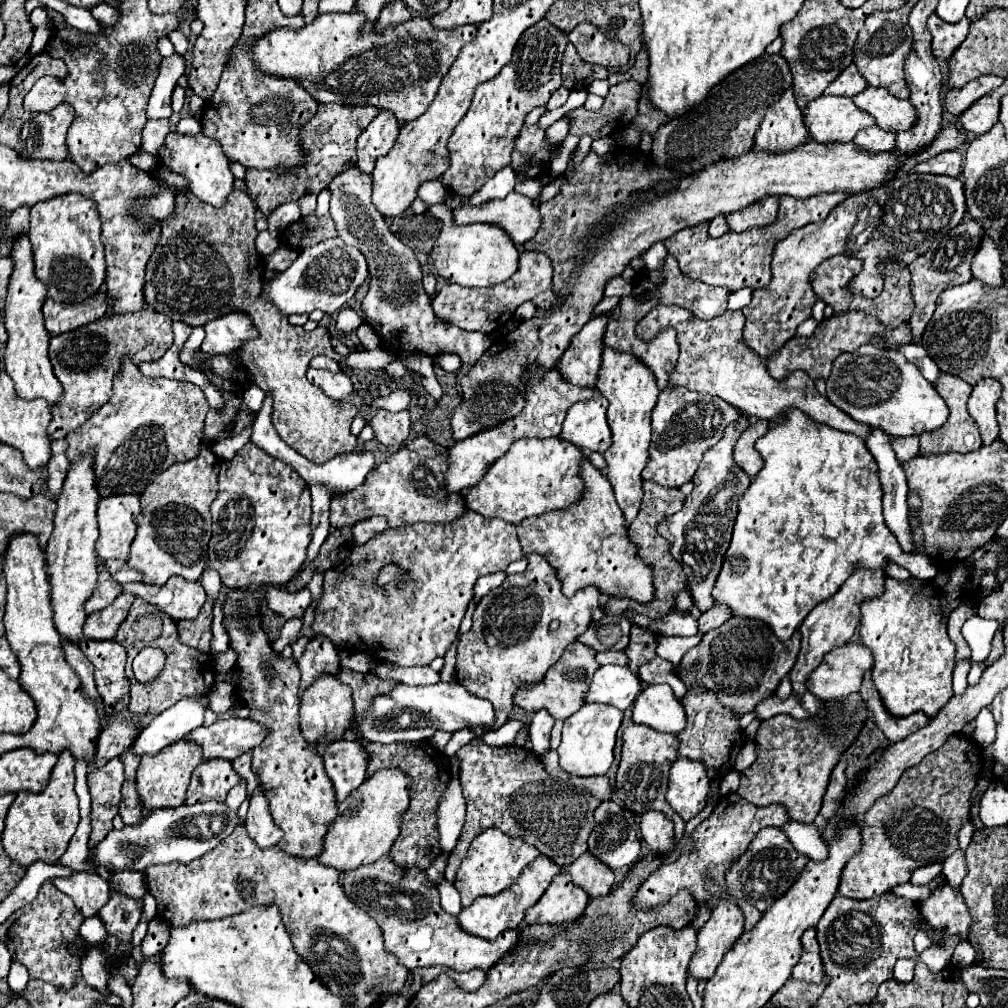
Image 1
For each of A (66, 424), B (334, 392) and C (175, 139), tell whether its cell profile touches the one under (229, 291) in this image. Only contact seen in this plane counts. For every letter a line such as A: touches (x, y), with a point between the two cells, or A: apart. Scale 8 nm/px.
A: touches (160, 313)
B: touches (320, 389)
C: touches (210, 203)

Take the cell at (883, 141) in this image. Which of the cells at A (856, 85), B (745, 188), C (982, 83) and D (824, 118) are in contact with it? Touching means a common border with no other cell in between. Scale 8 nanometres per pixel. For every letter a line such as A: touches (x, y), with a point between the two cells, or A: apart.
A: apart
B: touches (869, 148)
C: apart
D: touches (862, 129)

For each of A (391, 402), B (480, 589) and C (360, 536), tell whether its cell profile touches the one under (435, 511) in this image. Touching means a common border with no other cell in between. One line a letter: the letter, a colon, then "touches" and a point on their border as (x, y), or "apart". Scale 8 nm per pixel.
A: apart
B: apart
C: touches (371, 516)

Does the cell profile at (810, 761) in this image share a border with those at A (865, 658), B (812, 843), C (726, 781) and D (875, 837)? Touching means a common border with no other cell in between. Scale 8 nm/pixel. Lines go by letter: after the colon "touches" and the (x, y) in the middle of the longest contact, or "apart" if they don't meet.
A: touches (841, 697)
B: touches (801, 822)
C: touches (739, 782)
D: apart

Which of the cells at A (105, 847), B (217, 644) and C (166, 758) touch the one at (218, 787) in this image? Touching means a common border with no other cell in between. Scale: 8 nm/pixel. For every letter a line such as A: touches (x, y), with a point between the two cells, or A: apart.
A: touches (204, 801)
B: apart
C: touches (189, 781)

